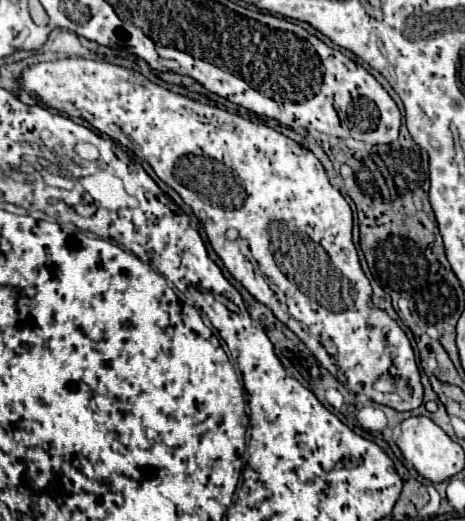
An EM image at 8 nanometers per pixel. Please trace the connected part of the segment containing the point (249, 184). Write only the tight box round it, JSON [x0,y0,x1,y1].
[18,57,424,411]

